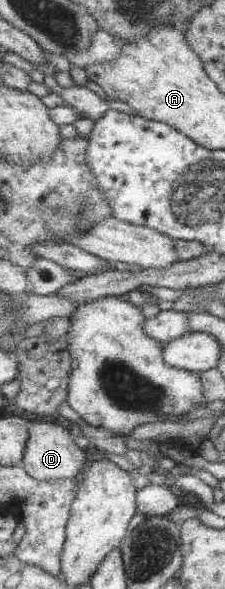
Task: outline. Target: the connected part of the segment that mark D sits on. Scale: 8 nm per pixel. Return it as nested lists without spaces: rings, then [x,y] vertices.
[[[38,418],[30,421],[30,437],[21,463],[31,478],[39,482],[51,482],[51,480],[71,480],[81,472],[83,465],[90,460],[85,449],[79,448],[69,430],[60,423]]]

